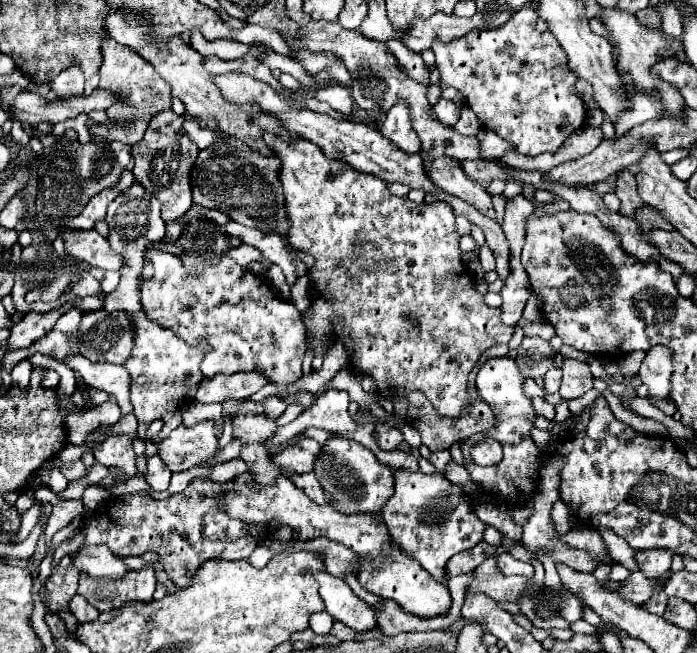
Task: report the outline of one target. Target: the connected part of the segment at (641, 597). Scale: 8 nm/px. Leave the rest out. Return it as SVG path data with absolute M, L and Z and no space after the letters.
M632 572L622 584L618 592L634 604L644 604L658 592L658 580L648 580L642 572Z

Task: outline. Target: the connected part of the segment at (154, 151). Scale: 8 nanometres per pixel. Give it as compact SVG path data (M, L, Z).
M164 110L150 120L142 140L132 146L132 156L138 166L134 168L134 180L160 200L164 220L178 220L192 206L190 170L198 150L196 144L188 138L182 124L184 124L184 116L176 114L174 110Z

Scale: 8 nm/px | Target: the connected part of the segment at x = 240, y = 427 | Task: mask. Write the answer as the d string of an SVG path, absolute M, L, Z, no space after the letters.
M246 400L242 408L232 416L234 418L234 438L242 440L244 444L252 442L266 442L276 432L276 420L264 416L264 406L258 402Z

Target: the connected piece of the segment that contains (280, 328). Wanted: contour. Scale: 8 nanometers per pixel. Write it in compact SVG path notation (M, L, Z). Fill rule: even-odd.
M146 250L154 262L154 276L140 286L140 304L144 314L158 322L162 328L172 330L186 344L196 344L198 340L208 340L212 352L202 360L200 370L204 376L214 374L236 374L236 372L264 372L276 384L290 384L302 376L302 360L306 354L306 330L302 324L302 314L292 302L278 298L264 276L254 276L246 268L238 266L230 256L224 256L218 266L204 270L200 276L190 276L180 260L162 250Z

